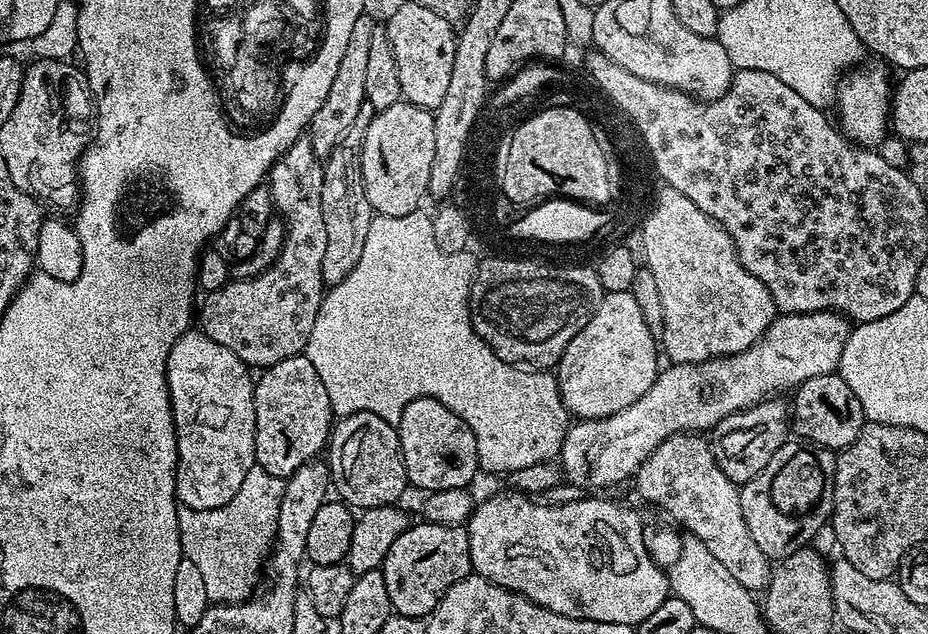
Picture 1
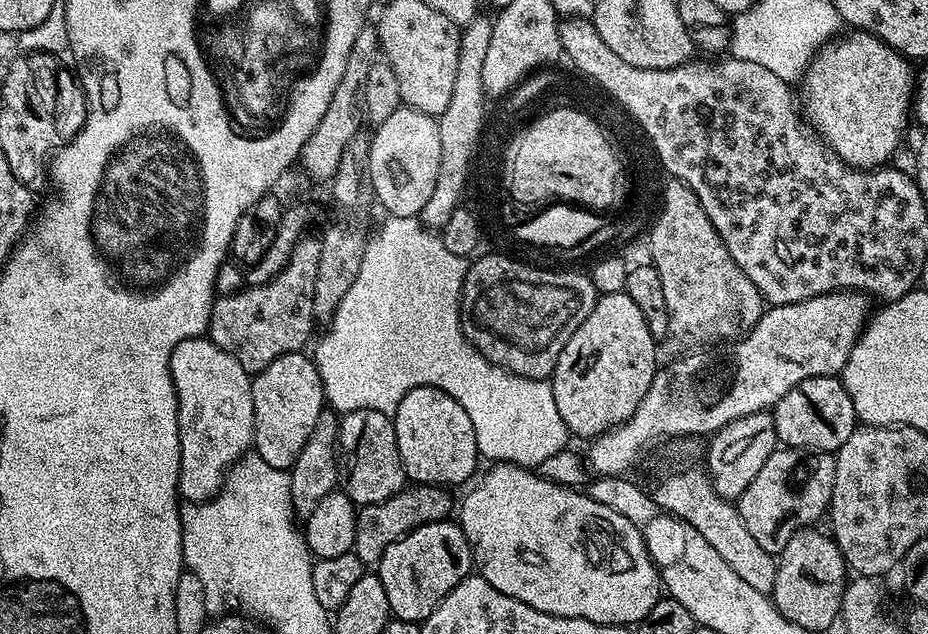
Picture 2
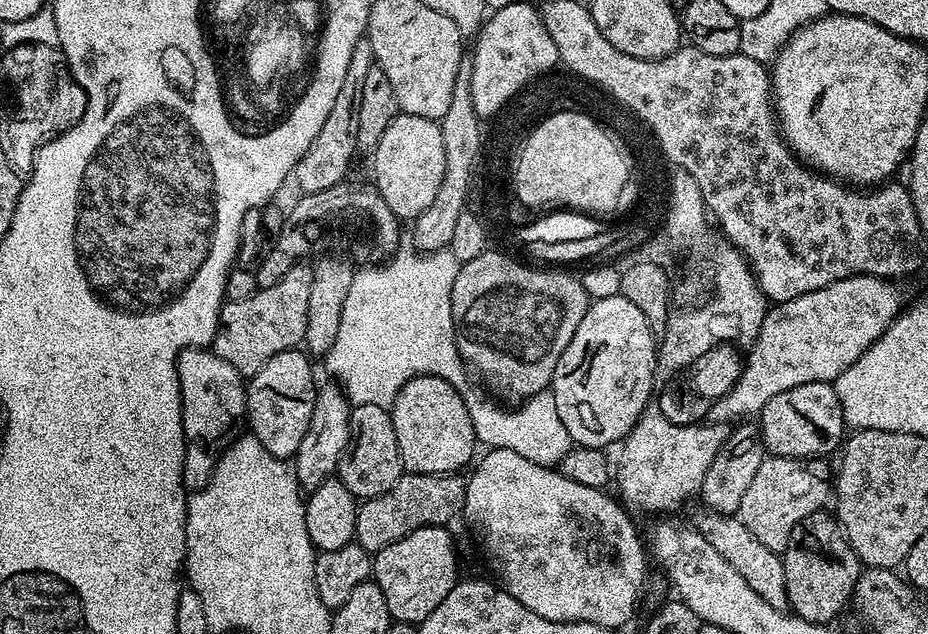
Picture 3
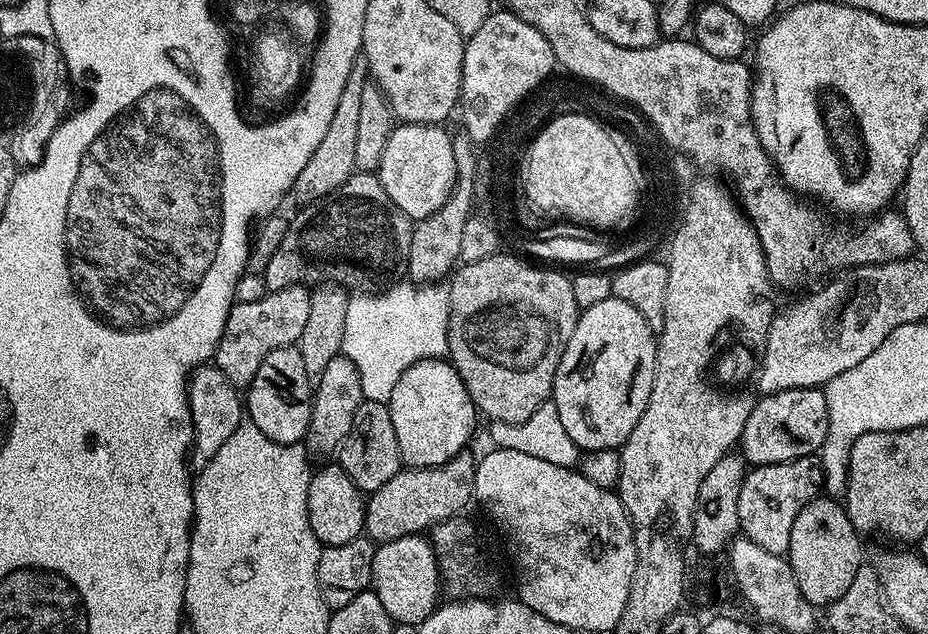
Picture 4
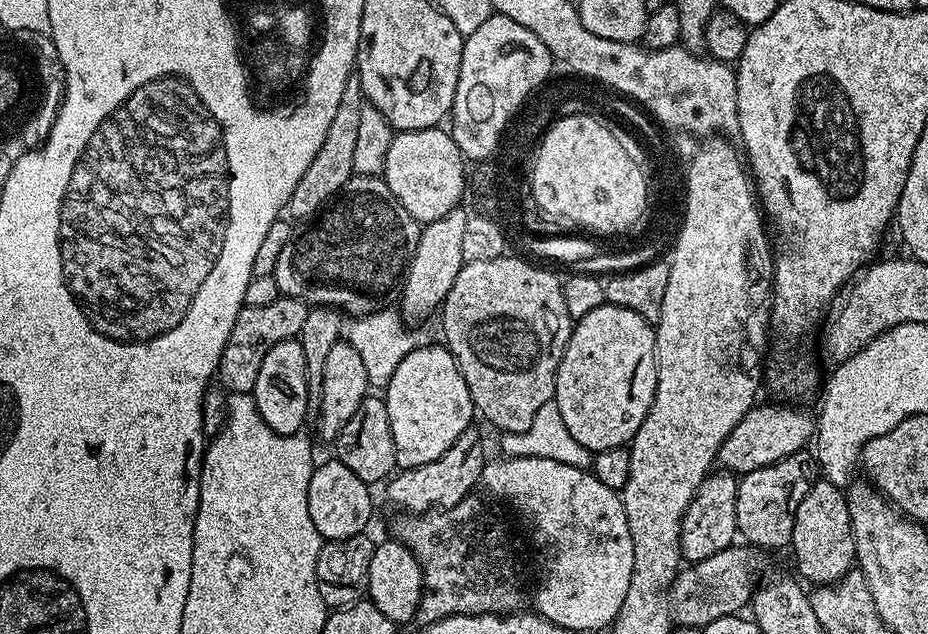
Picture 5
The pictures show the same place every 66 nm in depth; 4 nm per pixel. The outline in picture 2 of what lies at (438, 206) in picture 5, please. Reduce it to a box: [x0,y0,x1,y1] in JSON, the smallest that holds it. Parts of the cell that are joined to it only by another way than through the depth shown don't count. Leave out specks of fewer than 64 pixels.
[366,106,442,217]

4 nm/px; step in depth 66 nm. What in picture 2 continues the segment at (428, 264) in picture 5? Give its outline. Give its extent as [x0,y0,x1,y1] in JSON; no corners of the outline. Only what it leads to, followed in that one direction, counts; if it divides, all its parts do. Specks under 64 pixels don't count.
[418,14,492,230]

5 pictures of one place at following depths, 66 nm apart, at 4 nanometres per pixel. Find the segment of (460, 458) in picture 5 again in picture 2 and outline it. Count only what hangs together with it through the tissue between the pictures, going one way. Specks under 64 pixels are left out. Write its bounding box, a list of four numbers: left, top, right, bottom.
[352,484,454,566]

